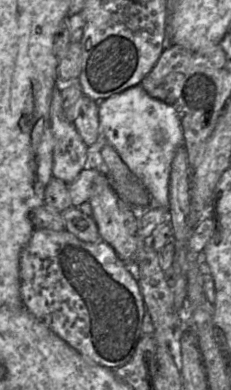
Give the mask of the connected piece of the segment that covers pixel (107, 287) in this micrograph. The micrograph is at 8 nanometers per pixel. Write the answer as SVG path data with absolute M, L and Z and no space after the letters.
M35 229L20 254L19 278L20 294L25 309L82 356L108 369L121 367L132 358L137 342L142 336L142 322L146 307L133 269L118 257L110 245L101 240L95 243L83 242L66 230Z

